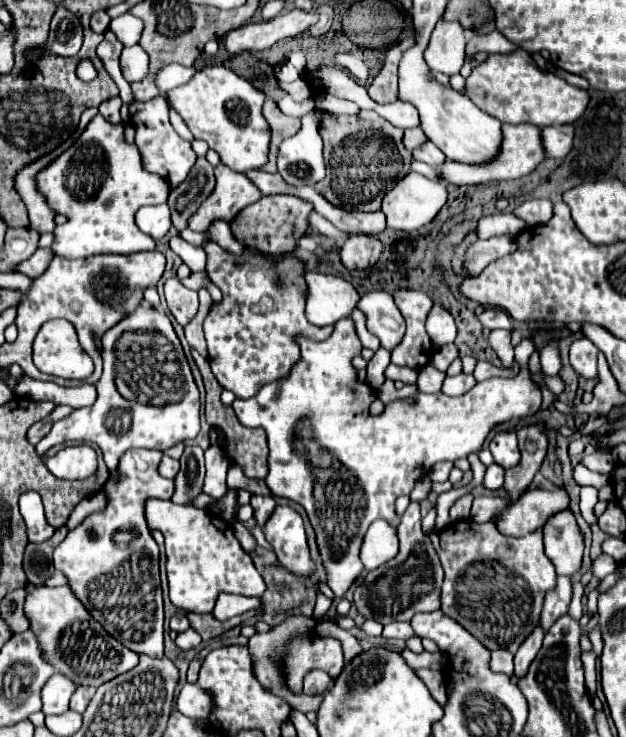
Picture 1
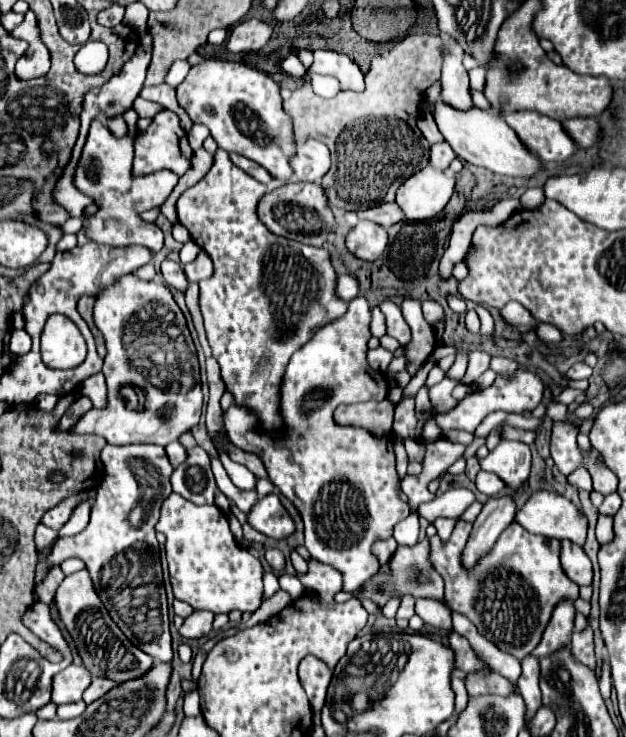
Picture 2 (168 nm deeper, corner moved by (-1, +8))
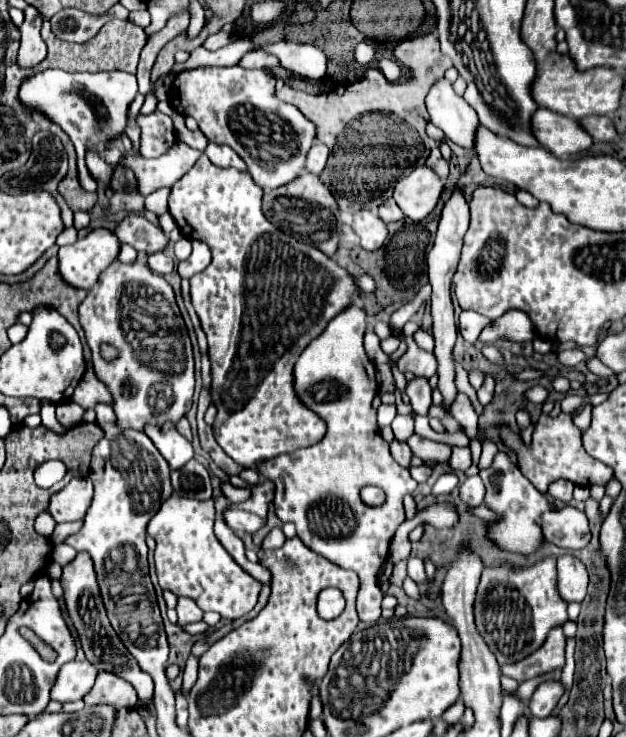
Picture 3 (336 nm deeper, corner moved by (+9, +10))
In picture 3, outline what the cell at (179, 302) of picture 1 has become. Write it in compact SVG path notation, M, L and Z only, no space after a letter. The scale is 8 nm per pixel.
M157 252L147 258L147 266L157 274L169 274L173 270L173 260L167 258L163 252Z

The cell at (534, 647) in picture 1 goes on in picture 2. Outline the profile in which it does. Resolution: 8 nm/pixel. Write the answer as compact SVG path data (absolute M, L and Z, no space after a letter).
M527 654L521 662L521 676L517 680L517 688L527 704L527 720L539 710L541 706L541 690L539 690L539 658L533 654Z

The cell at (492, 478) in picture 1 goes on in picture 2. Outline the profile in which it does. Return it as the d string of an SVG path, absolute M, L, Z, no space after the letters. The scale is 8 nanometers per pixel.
M481 470L477 474L477 490L487 494L487 496L497 496L497 494L503 494L505 492L505 486L503 486L503 480L497 476L497 474L491 474L491 472L485 472Z

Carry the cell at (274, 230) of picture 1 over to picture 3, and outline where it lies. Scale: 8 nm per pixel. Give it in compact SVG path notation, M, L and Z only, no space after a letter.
M305 172L297 180L267 192L263 196L263 214L281 232L291 234L297 240L319 248L327 256L333 256L339 248L339 236L343 226L339 224L339 206L335 196L329 192L329 188L325 188L317 174Z

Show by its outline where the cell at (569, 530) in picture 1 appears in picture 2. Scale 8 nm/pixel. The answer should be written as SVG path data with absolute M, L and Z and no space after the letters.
M561 542L561 566L575 584L591 584L591 560L587 558L581 546L575 546L573 542Z

